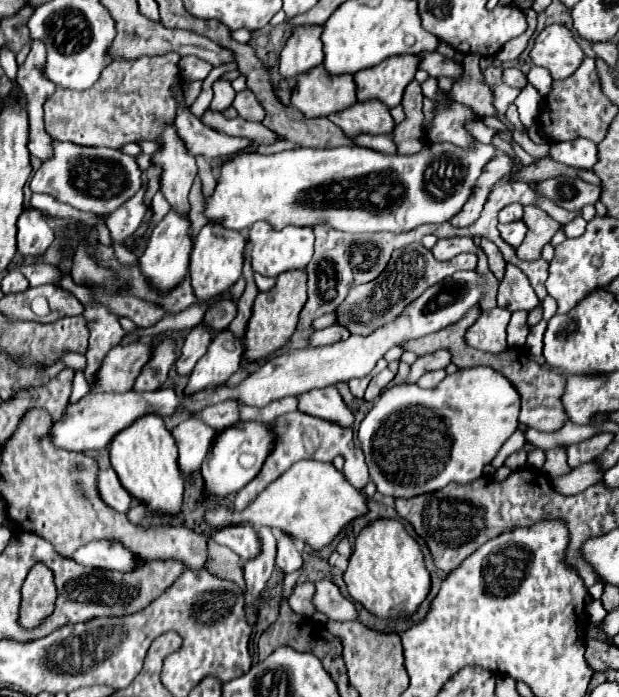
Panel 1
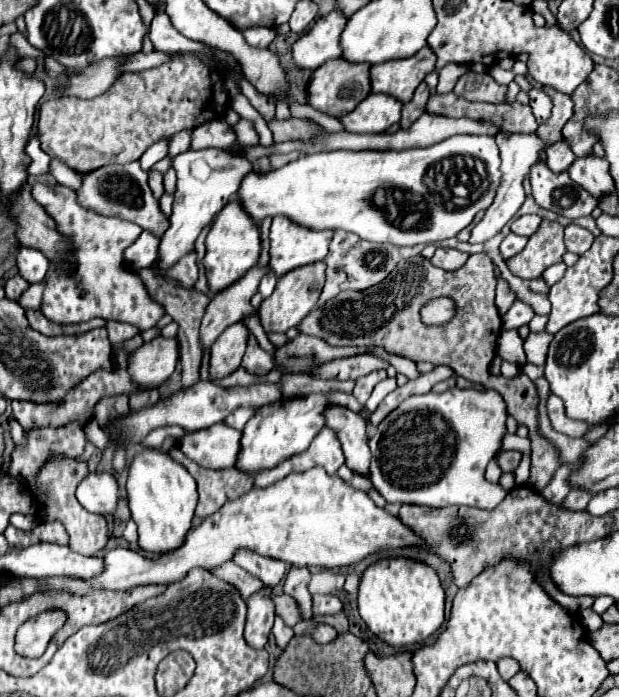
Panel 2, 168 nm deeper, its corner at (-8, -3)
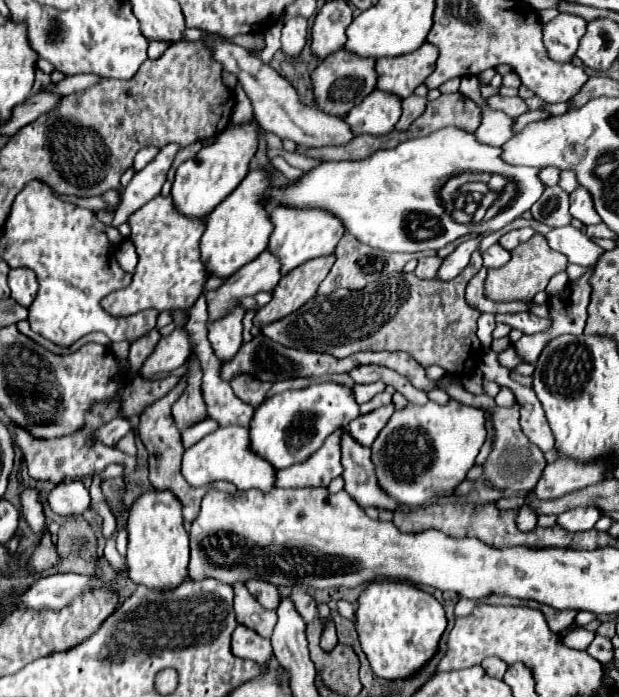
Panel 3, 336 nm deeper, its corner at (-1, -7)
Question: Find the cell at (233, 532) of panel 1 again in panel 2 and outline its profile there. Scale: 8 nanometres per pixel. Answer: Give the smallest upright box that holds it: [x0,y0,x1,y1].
[232,550,286,588]

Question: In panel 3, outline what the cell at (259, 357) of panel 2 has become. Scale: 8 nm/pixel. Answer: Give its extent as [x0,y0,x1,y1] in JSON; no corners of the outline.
[231,374,271,408]

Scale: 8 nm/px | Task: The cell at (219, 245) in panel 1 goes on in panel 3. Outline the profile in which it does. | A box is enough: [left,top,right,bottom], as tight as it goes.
[199,170,273,278]

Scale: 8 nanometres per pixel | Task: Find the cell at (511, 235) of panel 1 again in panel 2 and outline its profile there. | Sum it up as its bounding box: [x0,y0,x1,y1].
[500,232,528,260]

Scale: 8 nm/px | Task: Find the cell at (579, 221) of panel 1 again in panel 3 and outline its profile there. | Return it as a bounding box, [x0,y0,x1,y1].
[545,226,603,266]

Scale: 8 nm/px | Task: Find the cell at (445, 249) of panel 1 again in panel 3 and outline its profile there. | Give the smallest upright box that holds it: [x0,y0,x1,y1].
[415,256,443,278]

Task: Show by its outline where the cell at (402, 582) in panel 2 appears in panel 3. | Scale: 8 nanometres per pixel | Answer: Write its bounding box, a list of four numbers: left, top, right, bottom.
[355,582,447,678]

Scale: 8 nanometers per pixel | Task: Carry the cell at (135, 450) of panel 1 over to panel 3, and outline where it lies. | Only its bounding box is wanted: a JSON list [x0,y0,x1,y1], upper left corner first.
[127,488,189,590]

